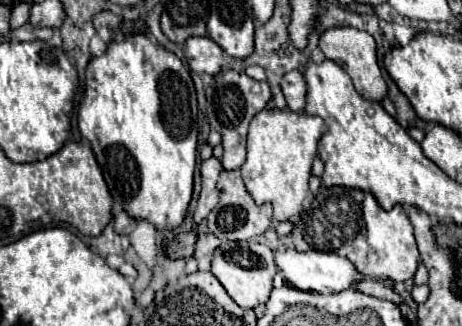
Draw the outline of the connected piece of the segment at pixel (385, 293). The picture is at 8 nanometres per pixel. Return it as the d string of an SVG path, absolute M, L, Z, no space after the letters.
M361 280L355 288L361 290L363 294L369 294L369 296L375 296L375 298L381 298L381 300L389 300L389 302L393 302L397 306L401 306L401 302L403 302L403 298L401 298L401 294L397 290L387 288L385 284L375 282L375 280Z

